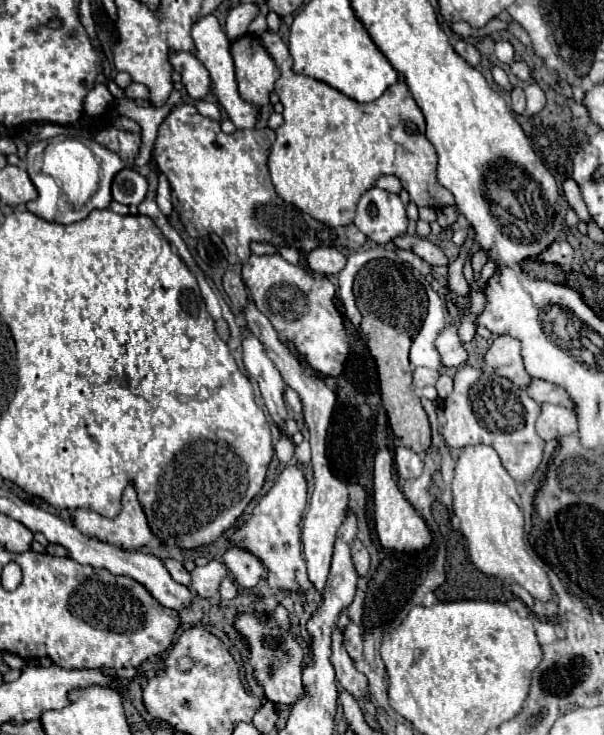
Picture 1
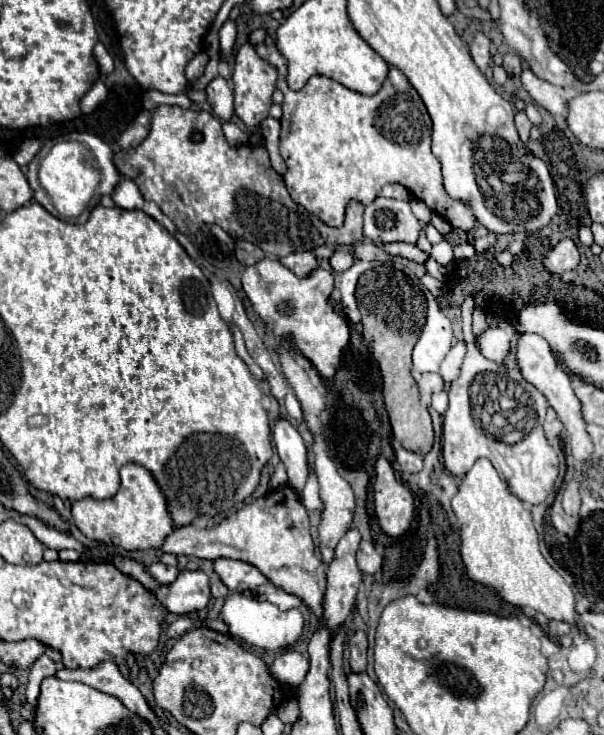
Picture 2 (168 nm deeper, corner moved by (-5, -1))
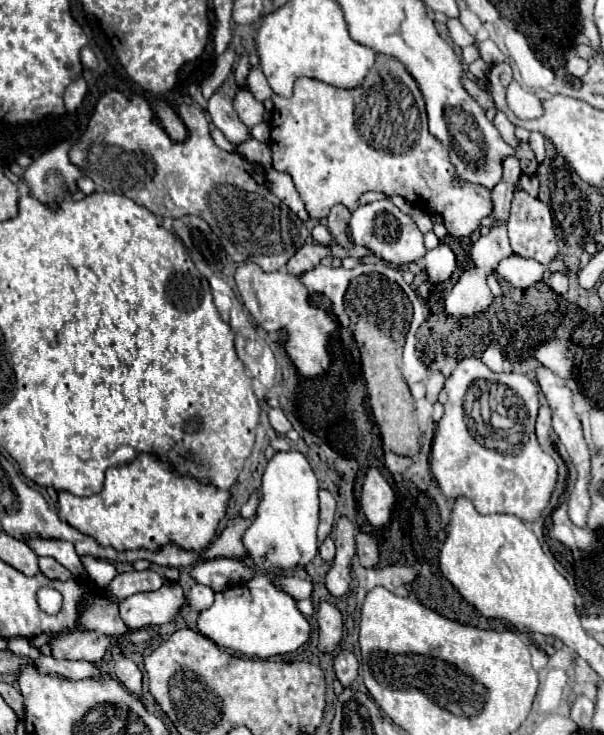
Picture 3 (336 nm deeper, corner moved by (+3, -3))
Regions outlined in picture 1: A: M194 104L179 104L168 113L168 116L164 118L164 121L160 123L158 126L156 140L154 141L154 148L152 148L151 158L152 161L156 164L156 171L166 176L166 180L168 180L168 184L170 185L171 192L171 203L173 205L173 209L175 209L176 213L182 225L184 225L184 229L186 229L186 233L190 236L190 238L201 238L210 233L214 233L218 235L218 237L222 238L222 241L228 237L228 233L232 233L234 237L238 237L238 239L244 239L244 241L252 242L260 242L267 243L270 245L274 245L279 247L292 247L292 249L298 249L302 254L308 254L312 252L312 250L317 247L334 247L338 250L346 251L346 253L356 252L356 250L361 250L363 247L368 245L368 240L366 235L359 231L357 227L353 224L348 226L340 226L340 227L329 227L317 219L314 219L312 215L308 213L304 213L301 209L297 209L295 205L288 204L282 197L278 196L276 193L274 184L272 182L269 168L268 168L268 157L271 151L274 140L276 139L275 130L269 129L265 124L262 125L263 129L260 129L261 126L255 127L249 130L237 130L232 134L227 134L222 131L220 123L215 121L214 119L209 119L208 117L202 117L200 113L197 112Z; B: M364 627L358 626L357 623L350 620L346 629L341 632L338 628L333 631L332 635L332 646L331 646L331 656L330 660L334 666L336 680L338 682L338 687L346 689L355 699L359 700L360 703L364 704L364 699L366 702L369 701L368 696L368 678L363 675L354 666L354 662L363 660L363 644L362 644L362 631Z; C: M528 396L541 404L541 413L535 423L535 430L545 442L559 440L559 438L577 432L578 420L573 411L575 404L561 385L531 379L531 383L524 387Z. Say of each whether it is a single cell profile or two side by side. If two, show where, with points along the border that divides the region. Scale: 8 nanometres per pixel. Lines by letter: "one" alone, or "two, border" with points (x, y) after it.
A: one
B: two, border (343, 632), (343, 647), (354, 661)
C: two, border (541, 404), (552, 402), (572, 410)

